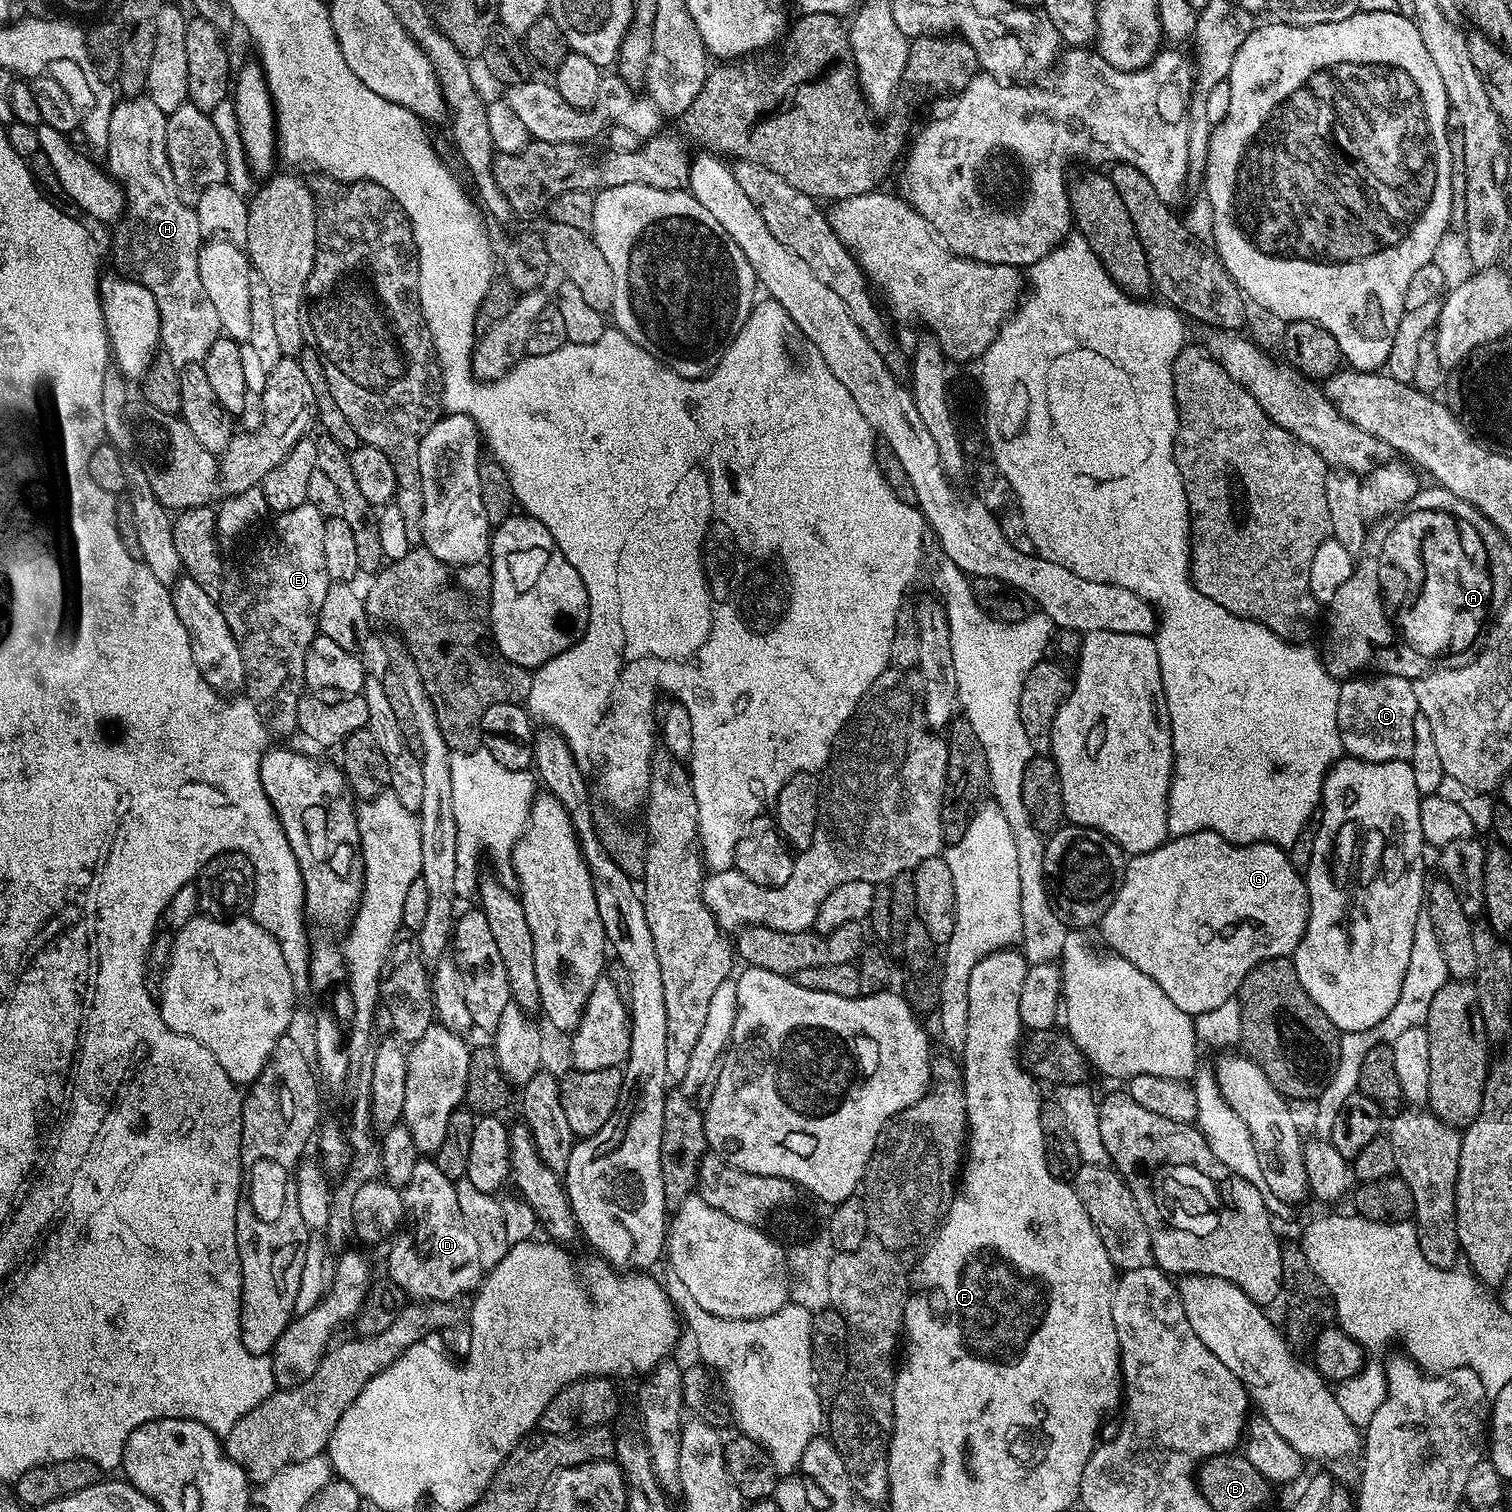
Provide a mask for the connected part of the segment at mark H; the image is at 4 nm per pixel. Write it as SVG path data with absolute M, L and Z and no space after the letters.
M143 94L136 97L124 98L116 102L113 106L113 113L110 116L109 142L106 149L108 155L107 171L115 178L121 188L124 190L124 215L120 217L115 225L116 233L112 236L112 260L116 263L115 271L119 275L138 282L150 290L150 294L154 294L154 302L158 302L158 314L160 315L160 342L162 345L163 355L168 356L178 366L186 364L199 364L206 358L206 354L210 350L210 346L214 346L214 342L222 334L220 327L220 319L218 318L218 310L214 310L214 305L210 303L210 297L206 294L206 289L202 286L202 278L198 275L198 258L200 257L200 245L202 243L202 233L200 231L200 223L198 222L198 214L195 207L183 204L178 194L178 186L174 182L174 170L170 170L170 158L166 154L166 126L168 118L165 112L158 110L158 106L154 106L154 102L150 102L148 95Z

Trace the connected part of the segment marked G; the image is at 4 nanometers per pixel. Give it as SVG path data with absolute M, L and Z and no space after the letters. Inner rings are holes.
M1195 832L1185 836L1174 836L1159 844L1154 850L1150 850L1141 856L1133 856L1127 861L1124 870L1124 881L1110 906L1106 910L1103 920L1098 925L1098 931L1104 935L1104 940L1109 944L1115 955L1126 958L1142 974L1154 978L1158 986L1162 986L1162 994L1178 1006L1178 1010L1185 1012L1187 1016L1195 1017L1217 1009L1222 1002L1235 997L1240 991L1246 974L1254 966L1258 966L1267 960L1273 960L1279 956L1291 957L1296 951L1298 942L1304 937L1304 931L1308 925L1308 885L1305 877L1292 865L1288 859L1288 853L1276 844L1232 844L1226 838L1222 838L1217 832Z

